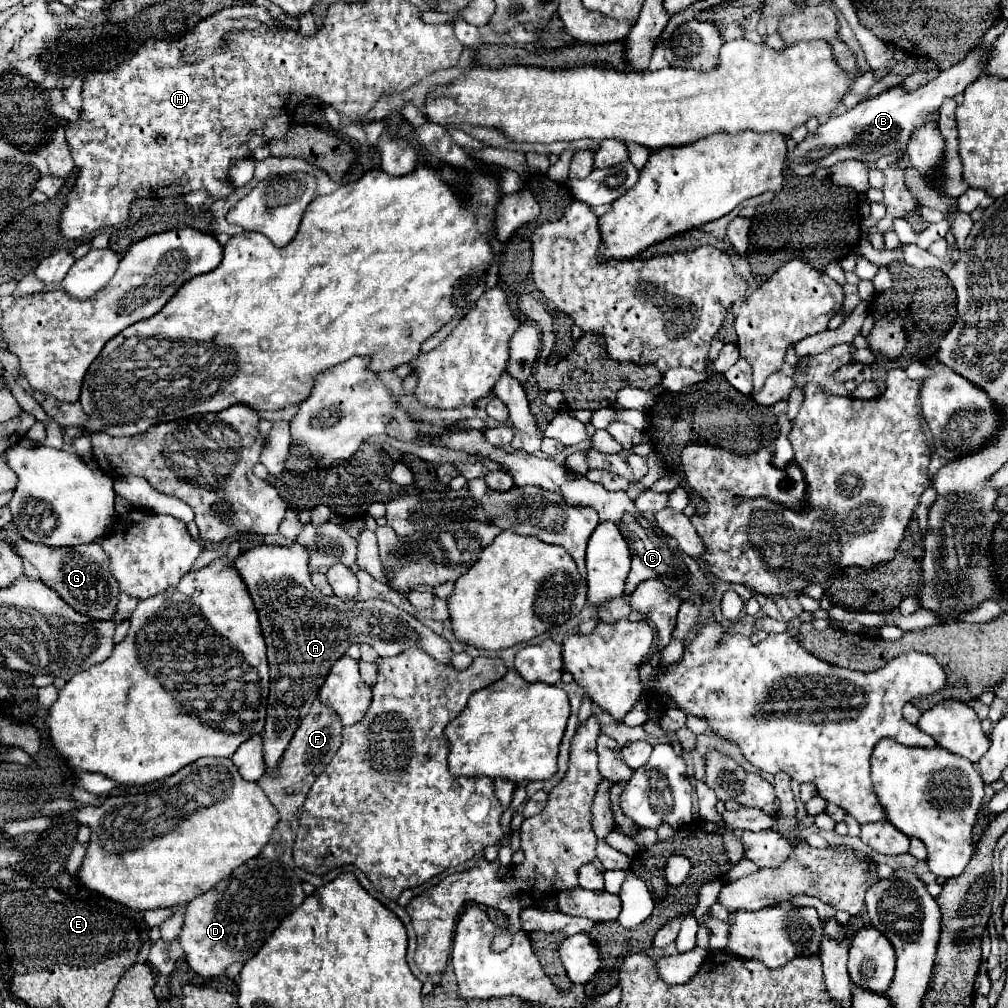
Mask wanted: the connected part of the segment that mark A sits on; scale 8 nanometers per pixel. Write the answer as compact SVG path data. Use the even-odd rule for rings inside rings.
M300 543L288 547L260 545L236 559L238 571L246 579L246 587L258 609L268 647L270 697L262 733L268 769L282 757L298 723L318 697L330 667L344 655L350 643L372 643L380 657L394 657L410 647L426 651L440 663L450 663L454 657L450 643L442 635L436 635L412 613L392 603L380 599L340 601L336 597L324 597L311 583L309 561L310 551Z

